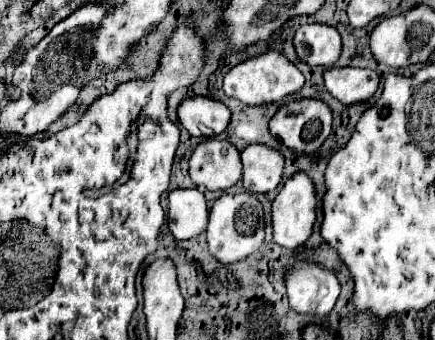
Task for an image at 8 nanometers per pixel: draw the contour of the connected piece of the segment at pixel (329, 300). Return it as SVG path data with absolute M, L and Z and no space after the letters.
M306 261L294 263L286 275L286 287L290 309L300 315L314 315L318 319L330 315L340 295L340 285L334 273Z

